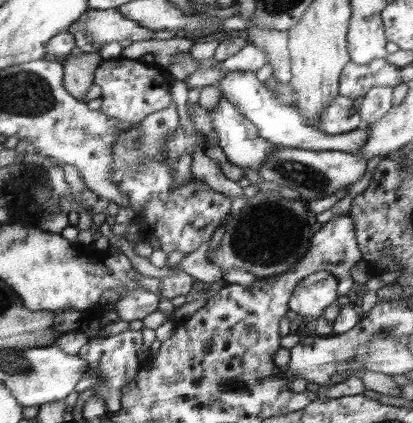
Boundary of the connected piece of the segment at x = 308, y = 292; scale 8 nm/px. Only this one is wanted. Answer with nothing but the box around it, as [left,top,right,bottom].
[291,271,338,324]

